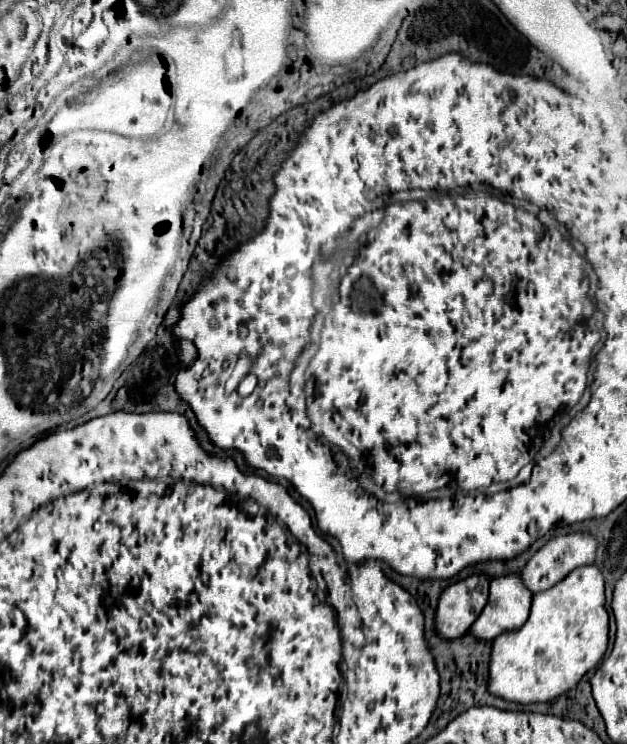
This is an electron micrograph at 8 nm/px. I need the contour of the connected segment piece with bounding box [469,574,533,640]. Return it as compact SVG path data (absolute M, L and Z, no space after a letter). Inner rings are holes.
M521 574L499 576L491 582L489 602L469 632L477 638L493 640L507 630L519 628L529 618L531 602L533 592L523 586Z

